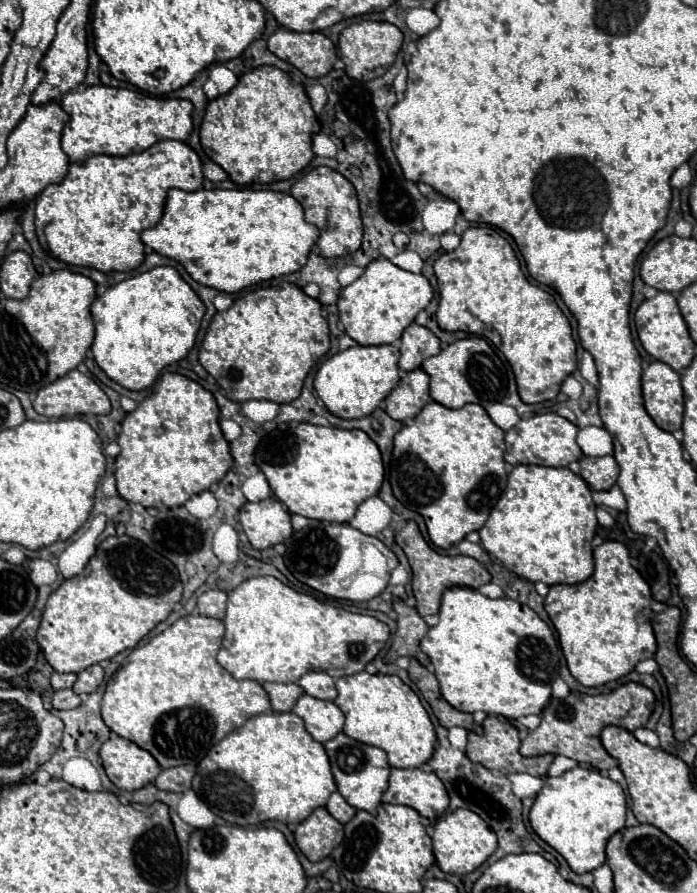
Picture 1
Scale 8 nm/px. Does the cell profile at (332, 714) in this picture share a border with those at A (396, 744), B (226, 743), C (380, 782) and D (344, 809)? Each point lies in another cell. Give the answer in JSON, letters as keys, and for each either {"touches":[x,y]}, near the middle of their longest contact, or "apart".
{"A":{"touches":[343,714]},"B":{"touches":[306,729]},"C":{"touches":[331,738]},"D":"apart"}

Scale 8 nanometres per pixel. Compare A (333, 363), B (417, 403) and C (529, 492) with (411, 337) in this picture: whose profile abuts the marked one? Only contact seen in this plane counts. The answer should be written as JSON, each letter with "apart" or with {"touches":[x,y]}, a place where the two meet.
{"A":{"touches":[398,359]},"B":{"touches":[411,370]},"C":"apart"}

